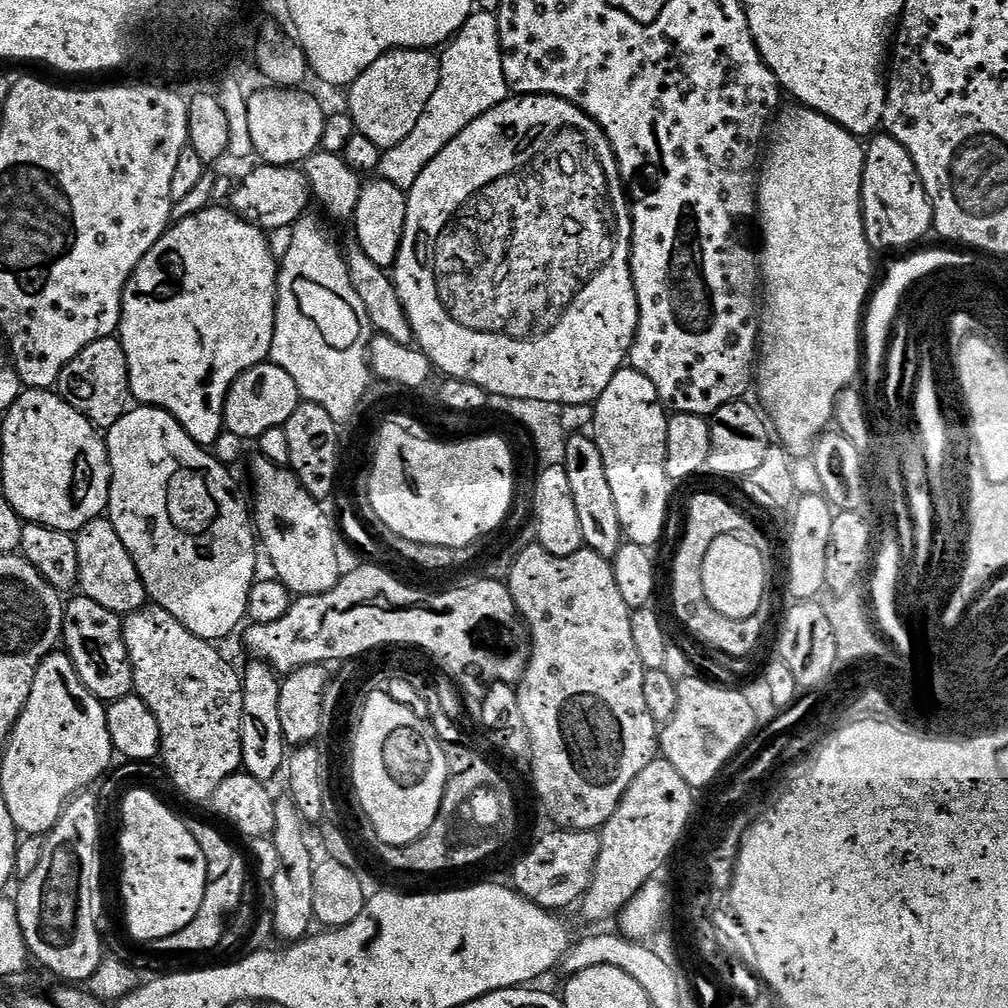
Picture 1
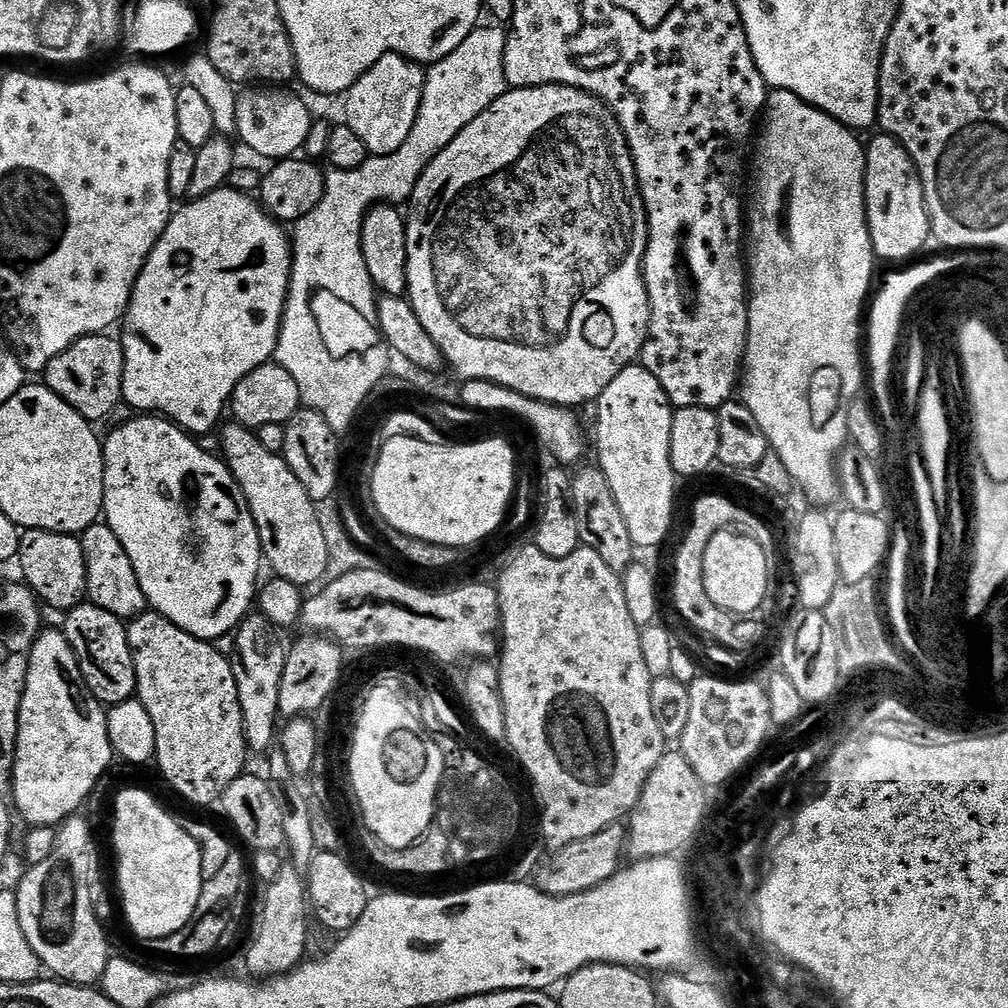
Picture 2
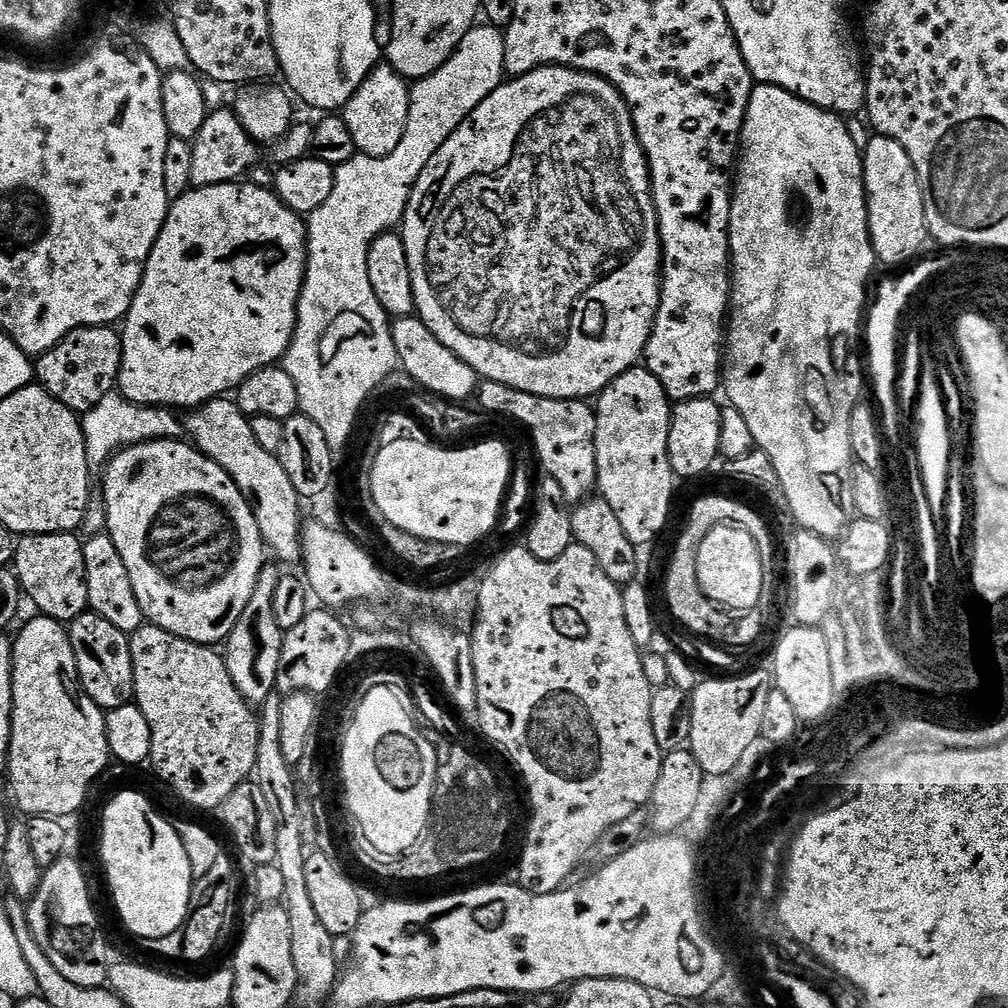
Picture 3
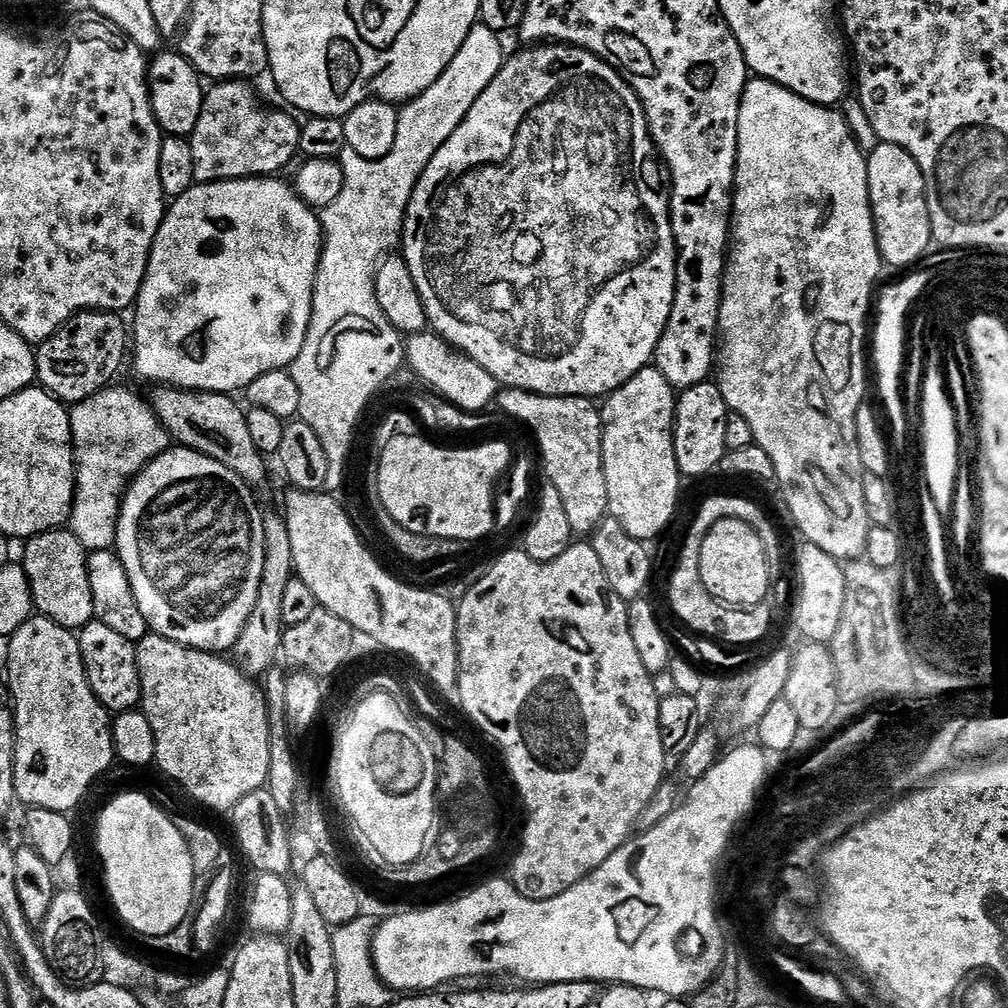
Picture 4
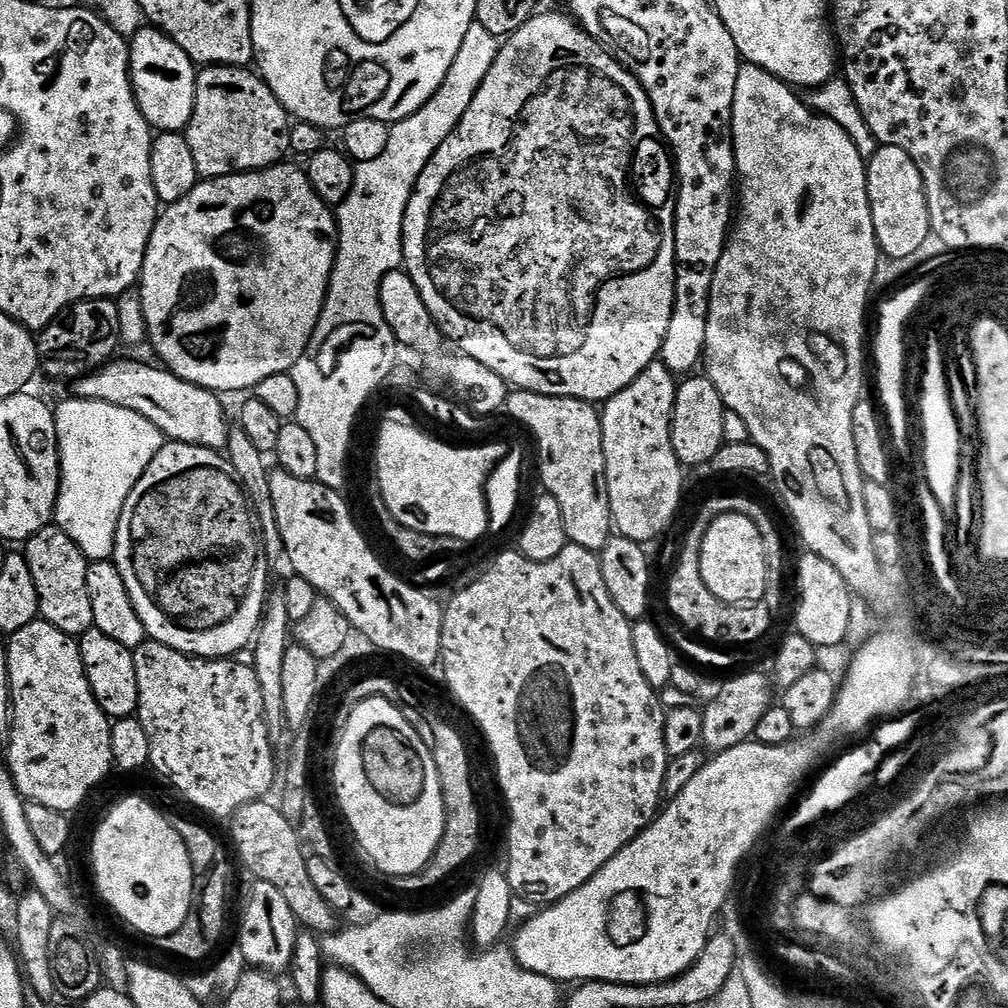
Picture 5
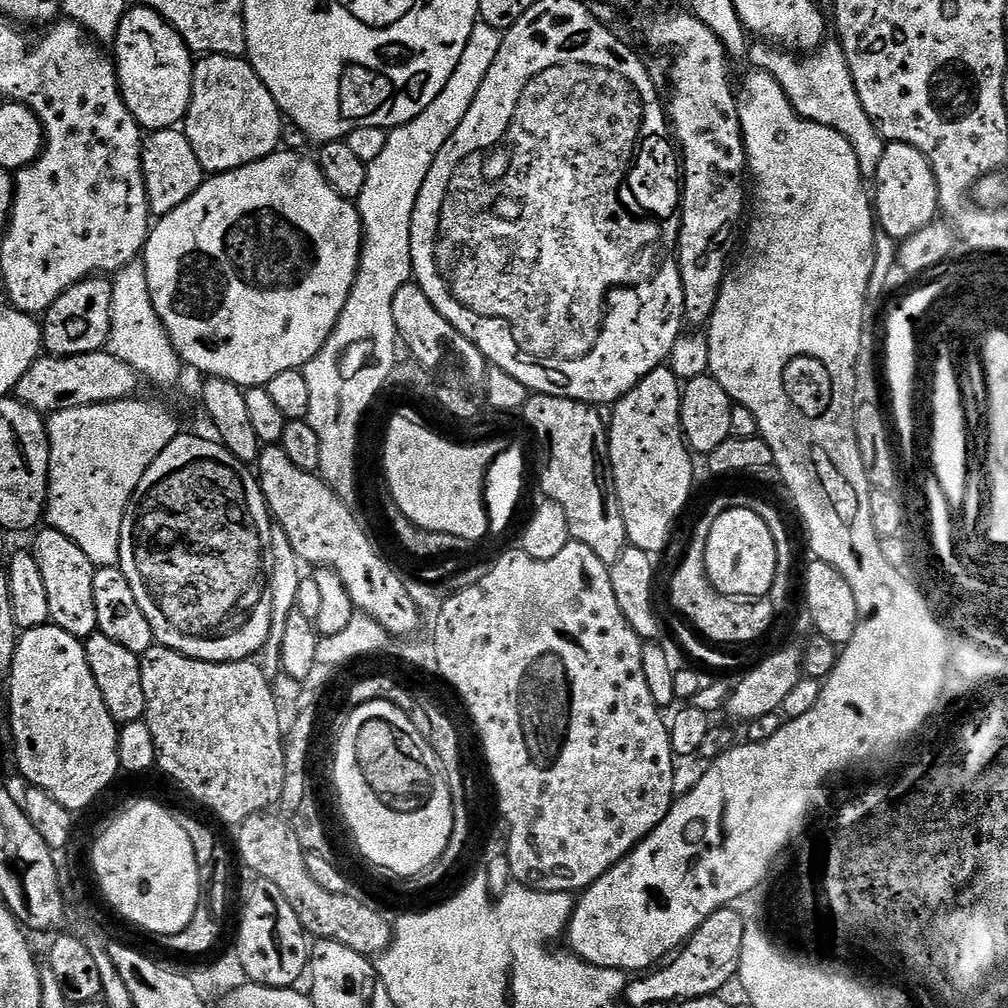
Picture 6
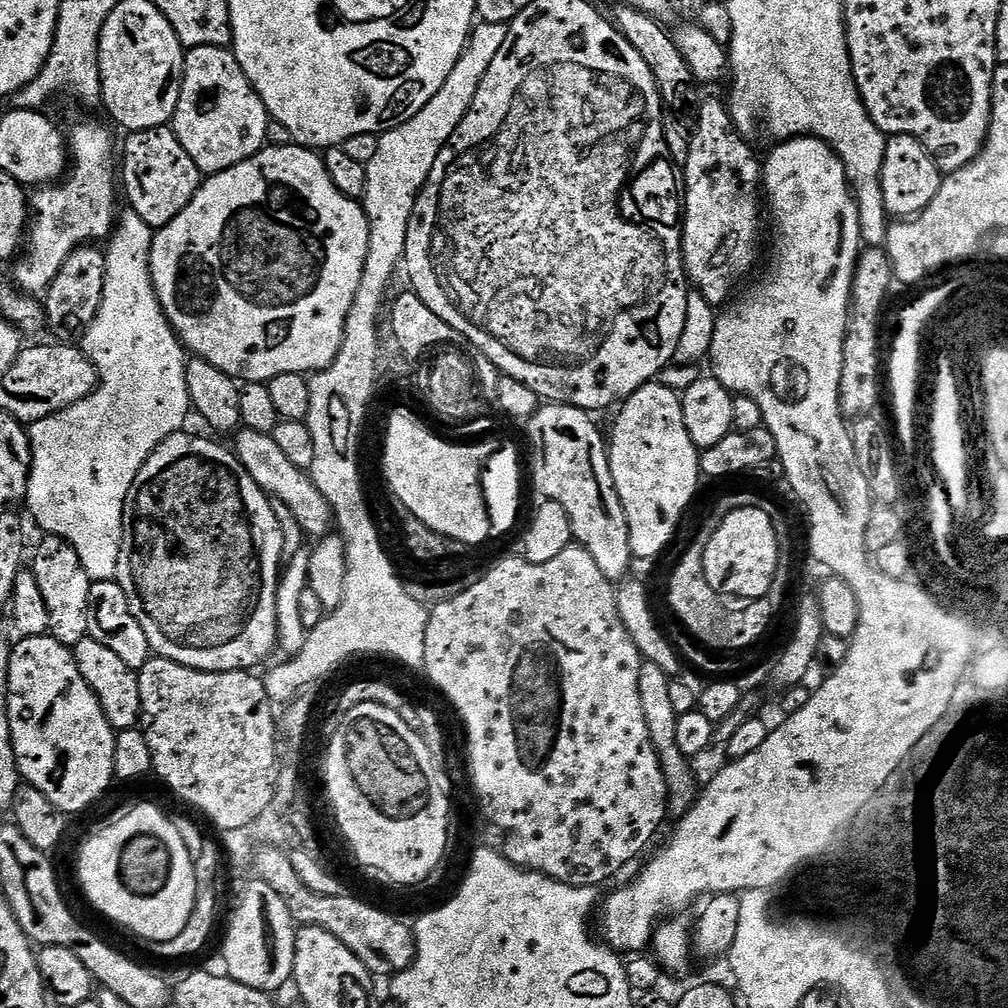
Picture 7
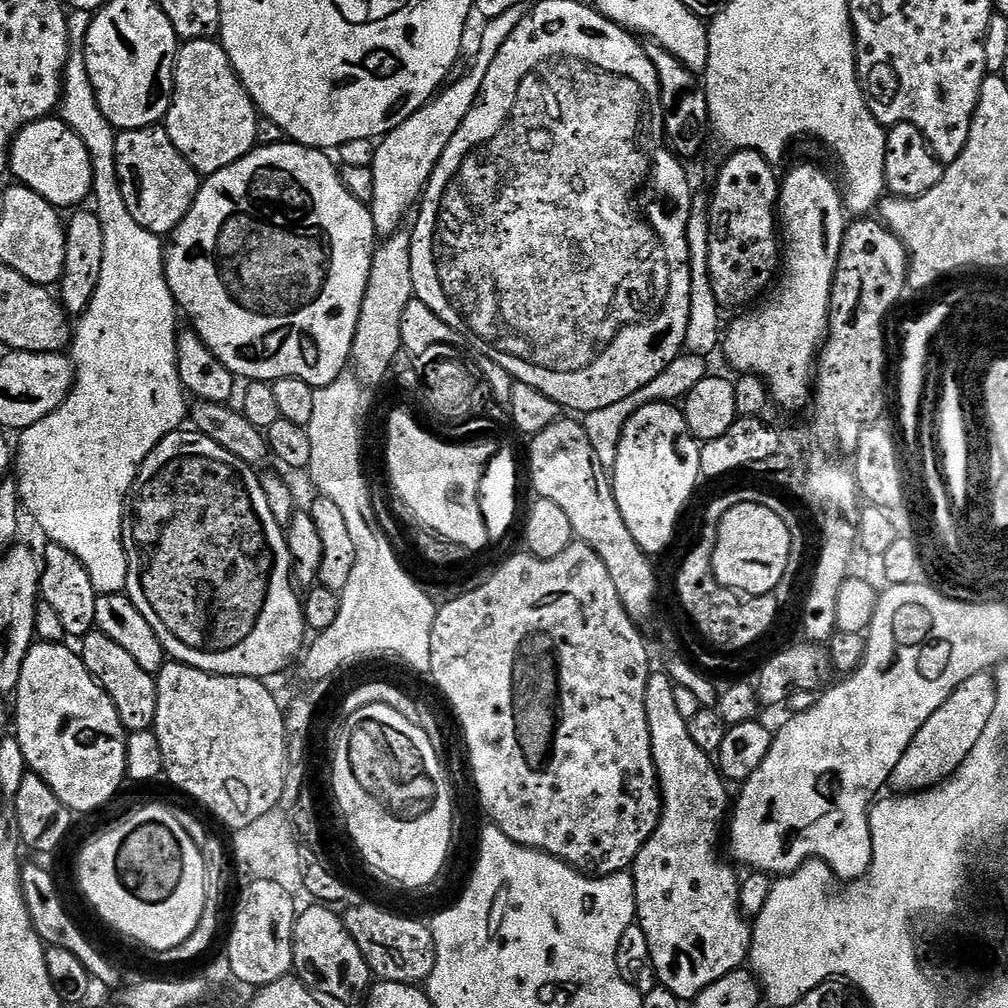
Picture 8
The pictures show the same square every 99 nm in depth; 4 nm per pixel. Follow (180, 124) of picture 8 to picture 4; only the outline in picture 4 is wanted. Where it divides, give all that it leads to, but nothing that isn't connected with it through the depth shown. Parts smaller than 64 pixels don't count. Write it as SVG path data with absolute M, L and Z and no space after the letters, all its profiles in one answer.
M225 80L211 87L207 89L198 126L194 126L190 137L196 183L213 184L219 180L268 178L280 174L300 152L301 121L296 121L295 115L287 116L272 108L260 112L251 83Z

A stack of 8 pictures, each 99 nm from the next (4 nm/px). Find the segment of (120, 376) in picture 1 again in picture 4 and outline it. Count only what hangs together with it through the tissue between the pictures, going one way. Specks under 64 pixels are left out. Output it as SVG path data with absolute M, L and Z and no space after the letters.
M78 312L49 340L35 349L36 380L44 391L71 406L109 387L116 371L124 364L124 351L130 348L130 332L123 315L114 312Z

